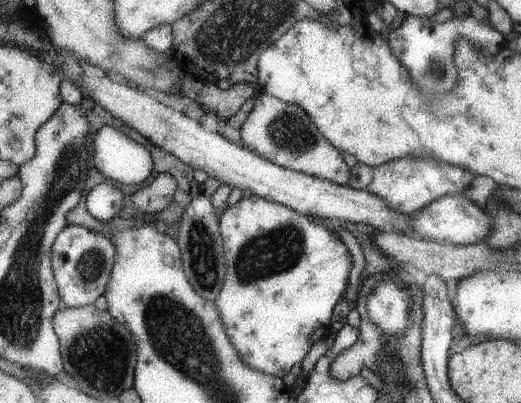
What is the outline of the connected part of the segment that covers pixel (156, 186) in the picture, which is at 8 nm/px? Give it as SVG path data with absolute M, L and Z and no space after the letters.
M159 173L149 185L138 189L130 197L133 207L144 214L155 214L165 209L174 198L176 181L172 174Z

